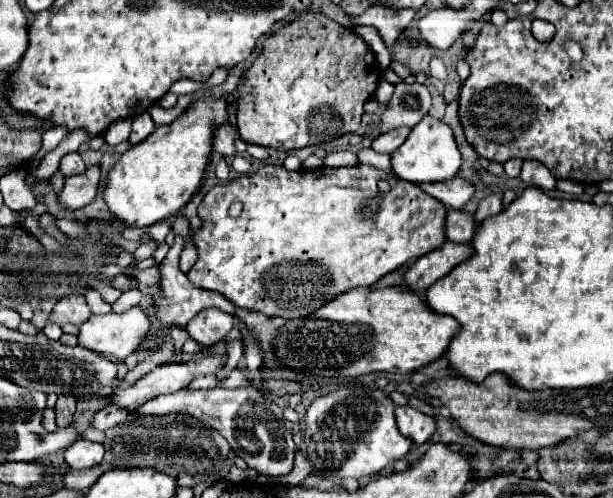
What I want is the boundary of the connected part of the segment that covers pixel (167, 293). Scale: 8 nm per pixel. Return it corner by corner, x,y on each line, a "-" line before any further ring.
176,236
176,242
172,244
168,256
164,258
164,262
162,262
162,266
160,266
162,290
160,290
160,294
156,296
156,302
154,302
160,320
162,320
164,324
180,324
180,326
184,326
184,324
188,324
188,320
194,318
200,310
210,308
210,306
220,308
220,310
230,312
230,314
236,314
236,306
232,306
232,302
228,302
228,298
224,298
222,294
216,294
216,292
212,292
212,290
210,290
210,292
208,292
208,290
198,290
198,288
192,286
192,282
188,282
188,276
178,268
178,254
182,252
182,248
184,248
184,242
182,242
180,236

